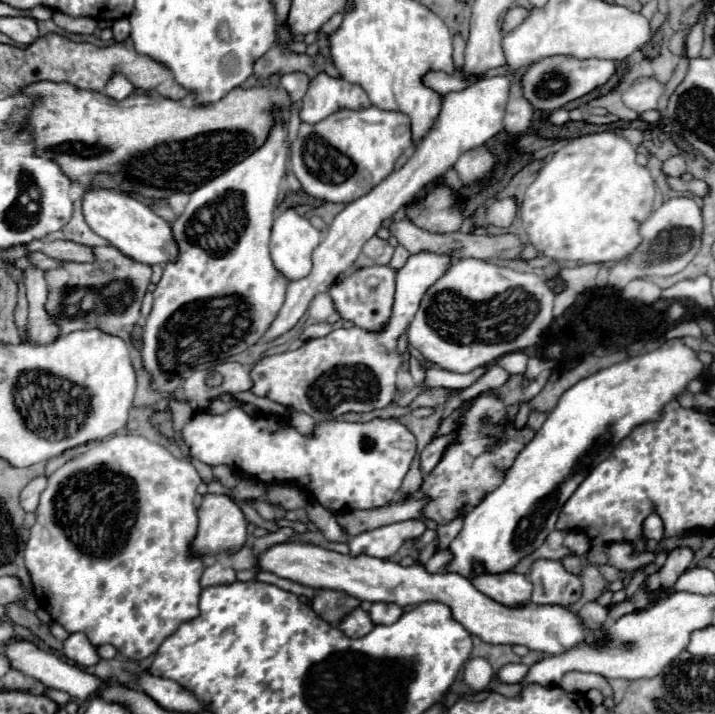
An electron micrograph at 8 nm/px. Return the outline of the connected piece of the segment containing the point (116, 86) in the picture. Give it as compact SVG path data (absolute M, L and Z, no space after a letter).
M112 74L112 78L108 80L104 94L114 98L114 100L124 100L126 96L130 96L134 92L134 86L130 84L130 80L122 74Z

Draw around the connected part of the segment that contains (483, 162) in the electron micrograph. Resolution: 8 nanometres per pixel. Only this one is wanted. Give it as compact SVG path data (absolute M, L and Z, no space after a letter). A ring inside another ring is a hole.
M480 146L480 148L474 148L466 154L462 154L460 160L454 164L454 168L460 174L462 182L470 184L474 180L488 178L492 174L494 164L496 164L496 156L490 150L486 150L484 146Z

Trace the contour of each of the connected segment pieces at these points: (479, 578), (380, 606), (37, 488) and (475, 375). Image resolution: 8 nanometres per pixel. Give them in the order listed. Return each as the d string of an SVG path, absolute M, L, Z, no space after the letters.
M480 568L476 572L476 578L472 578L472 584L478 586L478 590L482 594L486 594L488 598L516 608L516 606L524 606L530 604L530 596L532 596L532 584L526 576L516 574L516 572L504 572L498 576L492 574L484 574Z
M376 602L376 604L372 604L368 614L370 614L374 624L394 624L402 616L402 608L396 604Z
M36 476L36 478L30 480L28 486L20 492L20 506L22 506L26 512L34 512L34 510L36 510L42 488L46 488L46 476Z
M480 366L468 374L456 374L440 368L431 368L426 371L426 380L424 386L428 388L468 388L476 380L480 380L486 374L488 366Z

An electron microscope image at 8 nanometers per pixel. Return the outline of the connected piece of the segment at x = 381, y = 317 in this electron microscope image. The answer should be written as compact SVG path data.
M368 266L356 270L350 278L344 278L330 286L328 294L334 302L336 312L366 330L378 330L390 318L390 308L394 302L394 276L396 270L390 266Z

